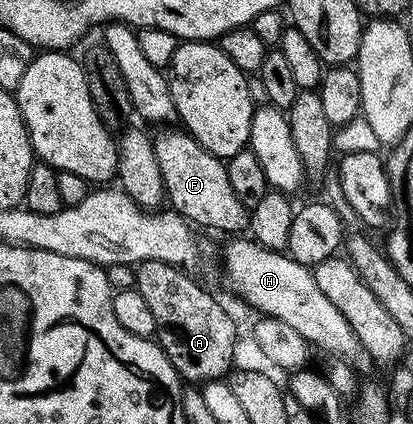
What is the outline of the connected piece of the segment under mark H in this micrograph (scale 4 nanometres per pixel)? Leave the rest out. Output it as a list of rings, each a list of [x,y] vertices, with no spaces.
[[[232,237],[224,247],[224,275],[228,283],[261,316],[286,321],[313,345],[322,347],[333,360],[349,363],[358,373],[374,367],[370,353],[364,351],[360,338],[350,329],[346,317],[334,309],[330,297],[318,289],[315,274],[294,261],[284,251],[272,251],[251,238]]]

